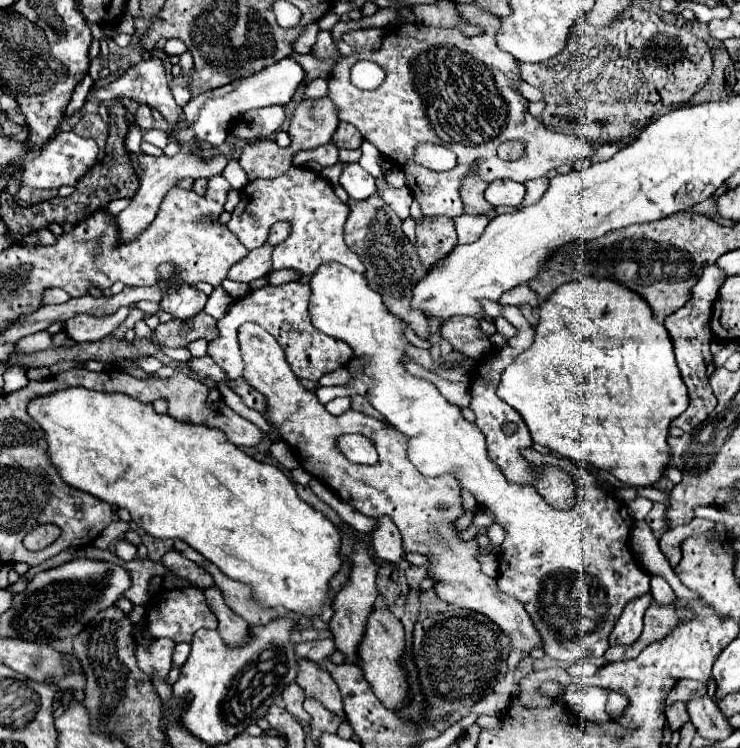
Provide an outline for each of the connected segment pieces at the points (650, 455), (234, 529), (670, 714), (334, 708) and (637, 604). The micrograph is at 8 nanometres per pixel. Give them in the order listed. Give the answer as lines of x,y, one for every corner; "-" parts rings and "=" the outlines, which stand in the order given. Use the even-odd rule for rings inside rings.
593,276
577,280
577,282
561,284
539,306
539,324
535,328
535,342
527,352
523,352
513,362
513,366
505,368
505,372
501,374
501,384
497,388
497,396
521,414
521,418
525,420
525,424
531,432
531,438
537,444
547,446
549,450
553,450
561,456
567,456
567,458
573,458
573,460
579,460
585,464
593,464
599,470
607,470
619,482
631,484
631,486
653,486
659,482
663,468
669,464
669,456
671,456
669,446
667,446
669,424
673,422
673,418
677,418
681,412
685,412
685,408
689,404
685,382
681,380
679,368
675,364
673,340
671,340
665,324
659,322
657,316
653,316
653,310
649,308
649,304
645,304
645,300
641,300
641,296
637,296
637,292
629,292
625,286
617,284
617,280
597,280
=
73,386
73,388
51,392
41,398
33,398
33,402
29,402
29,406
27,406
27,412
41,426
45,440
47,440
49,462
53,464
53,468
57,468
57,472
59,472
61,480
65,480
65,484
69,484
71,488
77,488
81,492
87,492
111,506
129,510
131,520
155,538
179,538
179,540
187,542
191,548
201,552
209,562
213,562
219,570
223,570
229,578
241,580
241,582
253,586
253,596
259,604
269,606
269,608
285,608
287,612
299,612
303,616
321,616
325,622
331,620
333,610
331,610
331,602
327,600
327,582
331,580
333,574
337,574
337,570
341,566
339,530
333,526
331,520
327,520
321,512
317,512
315,508
311,508
307,502
303,502
299,498
295,484
291,484
291,480
277,466
253,460
243,450
239,450
235,444
231,444
219,428
173,420
169,414
157,414
151,404
143,404
141,400
133,400
131,396
125,396
125,394
97,392
97,390
85,390
81,386
=
673,702
671,706
665,708
665,716
667,716
667,726
671,728
671,732
679,730
687,722
685,704
683,702
=
301,658
299,674
295,682
305,690
307,696
321,700
325,708
329,708
331,712
345,716
343,704
341,704
341,692
337,684
333,684
333,678
329,676
329,672
325,672
325,668
317,668
317,662
=
647,592
645,596
637,598
637,600
631,600
627,606
625,606
625,612
621,614
621,618
617,620
611,636
609,636
609,644
615,646
615,644
633,644
641,630
643,630
643,614
645,614
645,608
649,608
653,596
651,592

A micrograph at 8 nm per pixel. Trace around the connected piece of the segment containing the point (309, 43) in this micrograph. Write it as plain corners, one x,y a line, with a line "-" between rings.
313,22
311,26
307,26
307,30
303,32
303,36
299,36
299,38
295,40
293,50
299,52
299,54
303,54
303,52
311,52
311,48
313,48
313,44
315,44
315,38
317,38
317,32
319,32
317,22

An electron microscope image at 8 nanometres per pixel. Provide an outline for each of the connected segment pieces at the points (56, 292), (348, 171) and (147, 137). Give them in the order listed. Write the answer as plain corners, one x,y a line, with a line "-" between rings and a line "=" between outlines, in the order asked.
49,288
45,290
43,298
41,298
41,304
63,304
65,300
69,300
71,296
65,292
65,290
59,290
59,288
=
357,162
345,164
339,176
339,184
345,188
349,198
355,200
365,200
375,192
375,178
369,172
365,172
=
150,129
146,131
143,136
143,140
159,147
162,150
169,142
166,132
159,129

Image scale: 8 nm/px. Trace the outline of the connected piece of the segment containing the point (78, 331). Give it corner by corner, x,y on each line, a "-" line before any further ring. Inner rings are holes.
119,308
115,314
109,316
73,316
73,320
65,322
65,332
75,342
97,342
103,336
115,332
125,318
129,316
129,308

